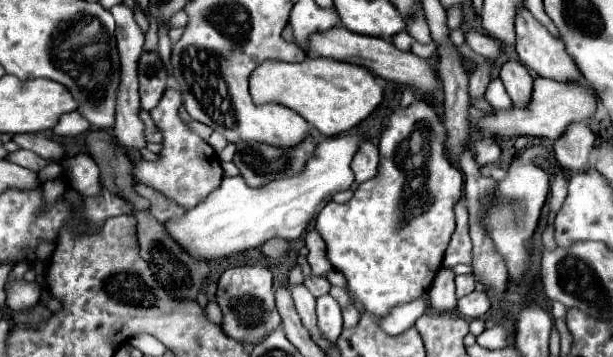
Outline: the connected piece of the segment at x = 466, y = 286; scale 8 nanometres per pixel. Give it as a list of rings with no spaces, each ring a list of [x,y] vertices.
[[[458,275],[456,277],[456,295],[458,297],[464,297],[468,293],[472,293],[476,287],[476,281],[472,275]]]

